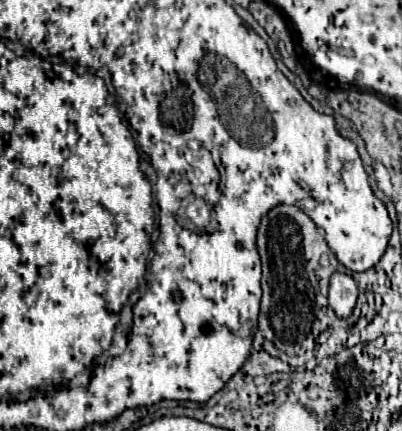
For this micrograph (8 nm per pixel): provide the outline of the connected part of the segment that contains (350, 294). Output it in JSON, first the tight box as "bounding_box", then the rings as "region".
{"bounding_box":[328,272,358,318],"region":[[[336,272],[330,278],[330,292],[328,302],[338,318],[348,318],[358,300],[358,286],[350,274]]]}

